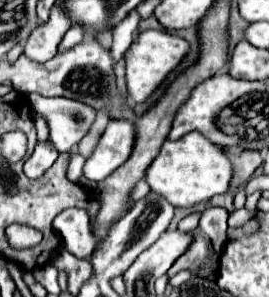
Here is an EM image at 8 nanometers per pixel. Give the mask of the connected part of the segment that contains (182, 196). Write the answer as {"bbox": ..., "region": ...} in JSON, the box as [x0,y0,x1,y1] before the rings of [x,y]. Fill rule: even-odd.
{"bbox":[146,131,232,207],"region":[[[194,131],[178,141],[164,141],[158,157],[146,171],[152,191],[166,197],[174,207],[194,207],[210,201],[214,195],[226,193],[232,179],[232,163],[224,149],[210,143],[202,133]]]}

